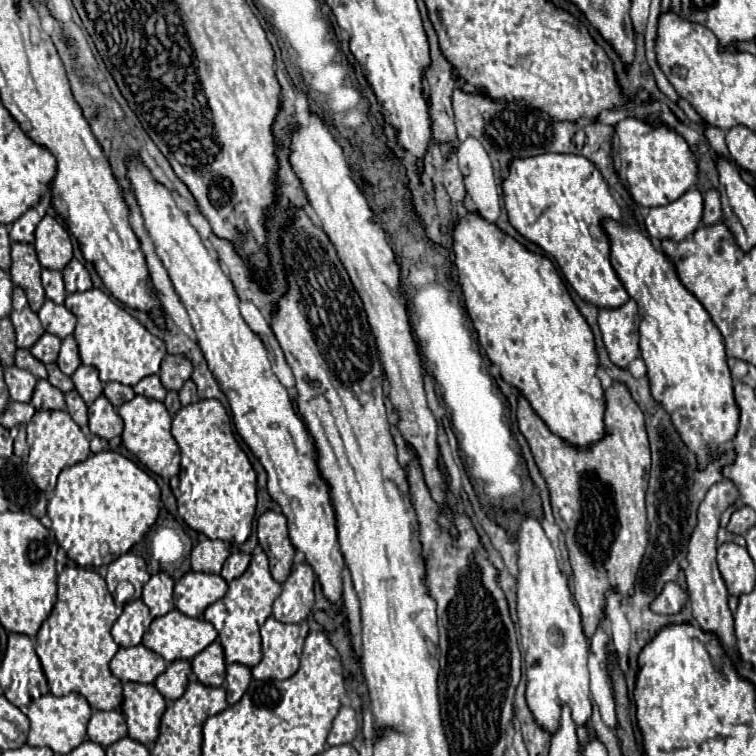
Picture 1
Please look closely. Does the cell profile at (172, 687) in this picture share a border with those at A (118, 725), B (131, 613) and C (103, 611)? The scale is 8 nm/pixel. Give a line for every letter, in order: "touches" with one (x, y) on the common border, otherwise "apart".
A: apart
B: apart
C: apart

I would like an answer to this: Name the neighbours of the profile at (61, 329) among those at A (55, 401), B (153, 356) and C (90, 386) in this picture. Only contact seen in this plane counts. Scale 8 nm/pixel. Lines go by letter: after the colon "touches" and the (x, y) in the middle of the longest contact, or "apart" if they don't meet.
A: apart
B: touches (74, 315)
C: apart

